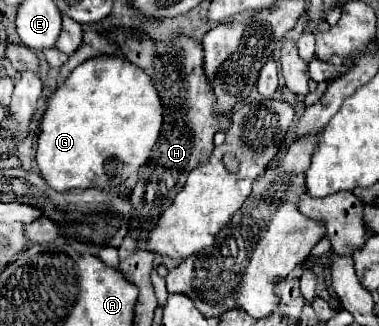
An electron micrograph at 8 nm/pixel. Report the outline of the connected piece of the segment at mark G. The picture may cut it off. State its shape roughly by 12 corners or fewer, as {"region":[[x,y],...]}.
{"region":[[122,56],[54,92],[36,166],[58,192],[118,188],[162,132],[152,78]]}

